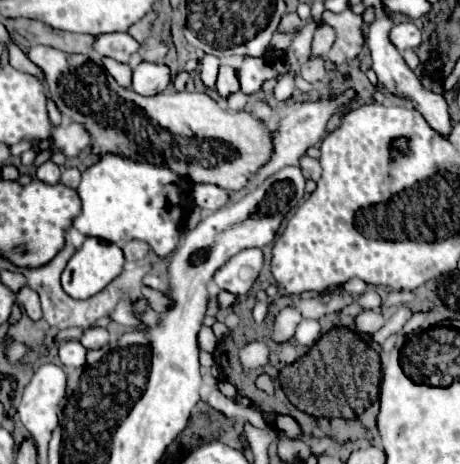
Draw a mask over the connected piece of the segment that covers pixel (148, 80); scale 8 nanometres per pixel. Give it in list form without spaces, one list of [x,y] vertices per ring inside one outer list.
[[[141,62],[133,70],[133,90],[143,96],[153,96],[163,92],[171,82],[171,72],[167,64]]]

